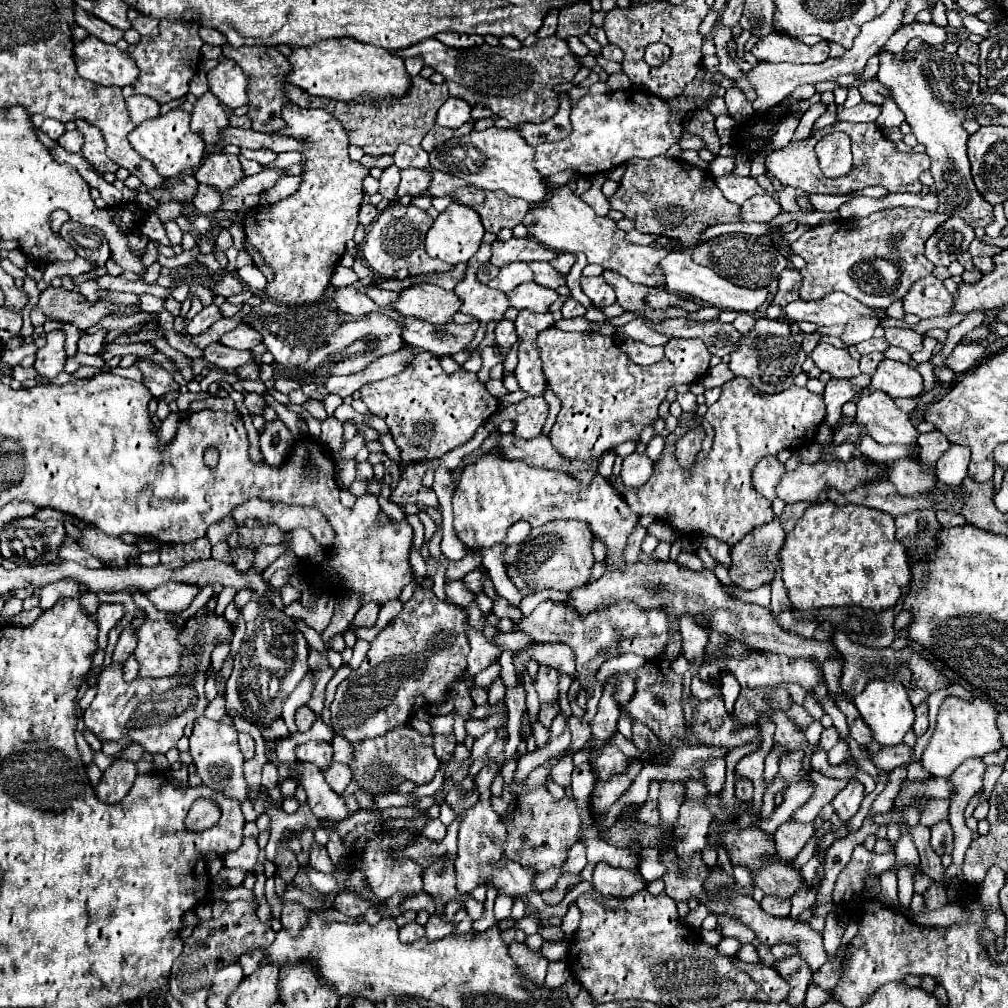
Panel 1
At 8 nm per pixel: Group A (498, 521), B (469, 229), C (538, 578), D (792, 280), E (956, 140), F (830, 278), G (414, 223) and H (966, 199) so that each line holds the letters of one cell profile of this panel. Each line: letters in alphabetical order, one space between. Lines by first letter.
A
B
C
D
E H
F
G

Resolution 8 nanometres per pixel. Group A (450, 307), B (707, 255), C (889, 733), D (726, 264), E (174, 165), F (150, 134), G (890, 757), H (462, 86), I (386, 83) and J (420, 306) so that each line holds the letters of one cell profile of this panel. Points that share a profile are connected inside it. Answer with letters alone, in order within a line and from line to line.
A J
B D
C
E F
G
H
I

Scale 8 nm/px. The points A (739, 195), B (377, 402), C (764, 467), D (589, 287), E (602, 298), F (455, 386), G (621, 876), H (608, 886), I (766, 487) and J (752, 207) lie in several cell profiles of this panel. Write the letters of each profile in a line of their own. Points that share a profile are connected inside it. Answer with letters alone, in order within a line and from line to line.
A
B F
C I
D E
G H
J

